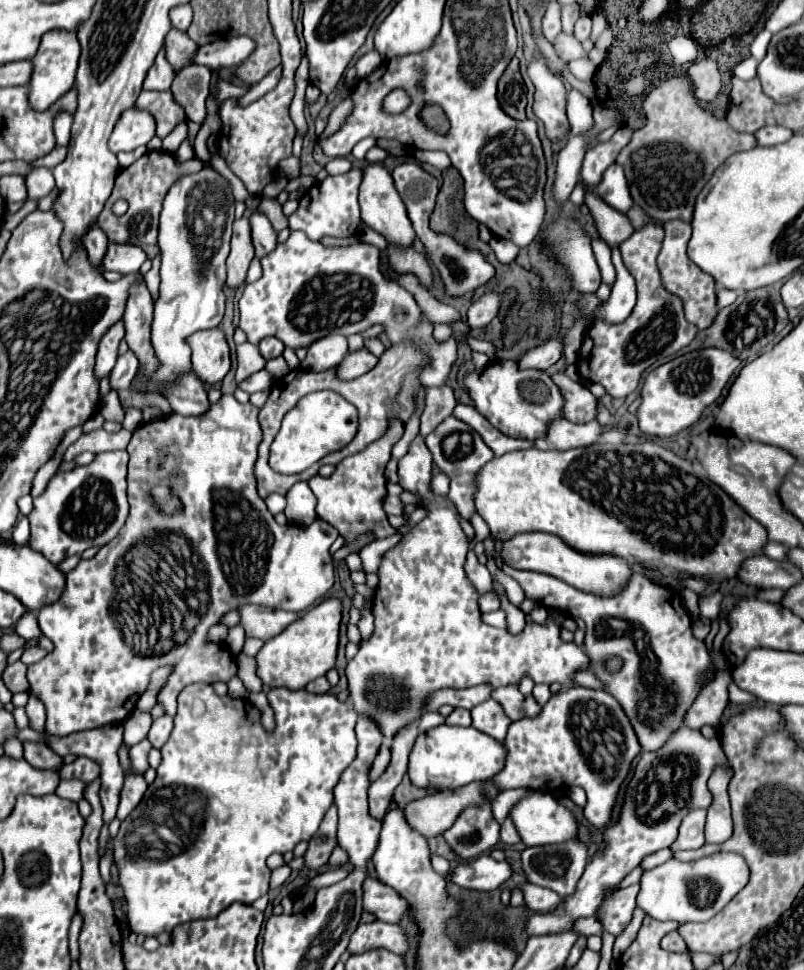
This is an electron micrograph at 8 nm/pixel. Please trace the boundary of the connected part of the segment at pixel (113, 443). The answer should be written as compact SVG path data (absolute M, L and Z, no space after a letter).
M103 428L99 430L93 430L93 432L87 432L83 434L77 442L73 442L67 450L65 450L65 456L63 460L73 460L77 454L81 452L93 452L93 454L99 454L99 452L107 452L107 450L125 450L125 446L129 444L131 440L131 432L121 428L119 432L115 434L109 434L105 432Z

